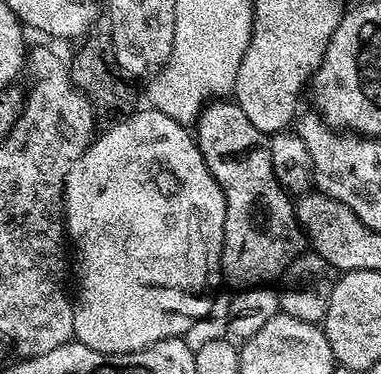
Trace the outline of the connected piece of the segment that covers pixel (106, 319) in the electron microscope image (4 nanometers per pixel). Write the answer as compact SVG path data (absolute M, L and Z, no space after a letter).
M152 109L146 111L137 111L134 115L129 115L126 119L118 121L114 127L109 127L105 132L98 134L93 142L89 144L84 153L79 157L77 164L69 170L65 178L65 198L63 200L63 218L65 221L65 233L68 242L71 244L71 251L77 254L77 275L81 278L81 288L75 291L75 302L73 305L73 333L76 342L87 345L87 349L95 349L104 355L126 355L132 351L142 351L151 345L155 345L164 339L176 339L183 337L187 333L187 329L191 329L191 325L195 325L197 319L203 319L208 315L209 310L213 307L213 301L218 294L217 282L222 282L223 276L221 274L221 250L223 249L223 221L225 220L225 198L219 189L219 185L215 181L215 177L211 177L211 169L207 169L207 165L203 161L203 153L197 147L197 141L194 132L188 126L179 121L175 121L171 117L167 117L167 113L159 113Z

